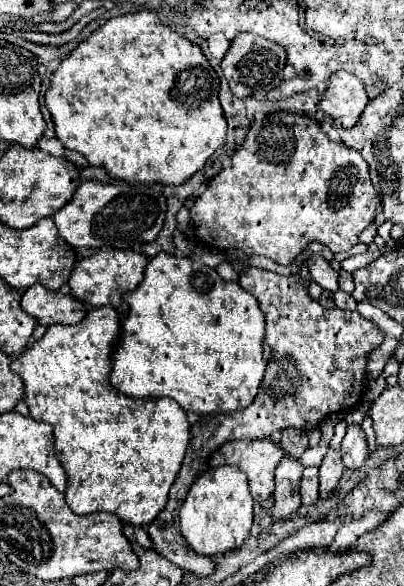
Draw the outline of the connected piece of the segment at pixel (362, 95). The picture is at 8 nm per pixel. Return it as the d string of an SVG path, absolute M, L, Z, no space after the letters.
M334 71L330 75L328 89L320 99L320 109L332 117L338 125L350 129L356 125L360 113L368 103L368 95L358 77L346 71Z

